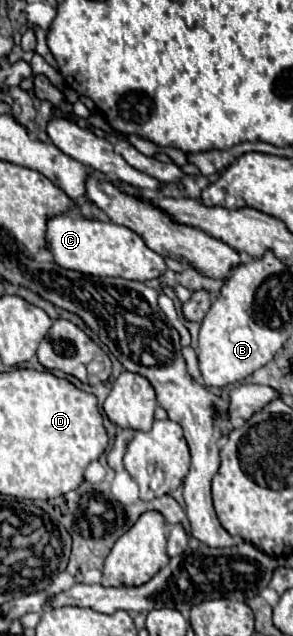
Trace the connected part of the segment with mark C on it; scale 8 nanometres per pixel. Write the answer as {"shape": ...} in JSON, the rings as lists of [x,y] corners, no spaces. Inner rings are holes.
{"shape":[[[61,213],[47,219],[47,251],[53,255],[53,261],[65,269],[81,271],[87,275],[101,275],[101,277],[123,277],[123,279],[135,279],[135,281],[149,281],[155,277],[161,277],[167,269],[161,255],[151,251],[143,239],[133,233],[131,229],[115,223],[103,223],[103,221],[89,221],[77,213]]]}

